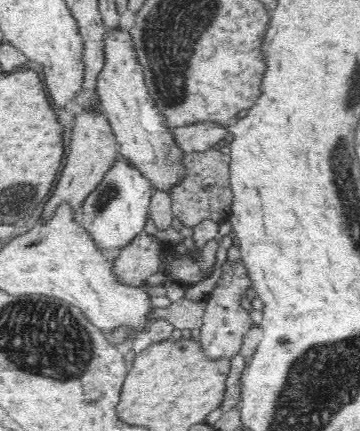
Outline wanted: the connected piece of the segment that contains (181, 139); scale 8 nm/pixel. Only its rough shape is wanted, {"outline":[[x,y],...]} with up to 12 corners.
{"outline":[[197,123],[169,127],[183,153],[200,152],[225,139],[225,129]]}

